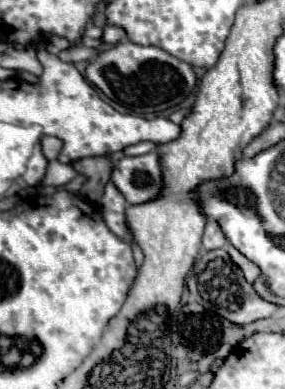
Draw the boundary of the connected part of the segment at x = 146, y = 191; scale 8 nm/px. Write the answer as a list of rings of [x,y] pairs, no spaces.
[[[153,153],[139,157],[123,157],[111,171],[113,185],[123,193],[127,203],[137,205],[159,193],[163,177],[159,177],[159,157]]]

